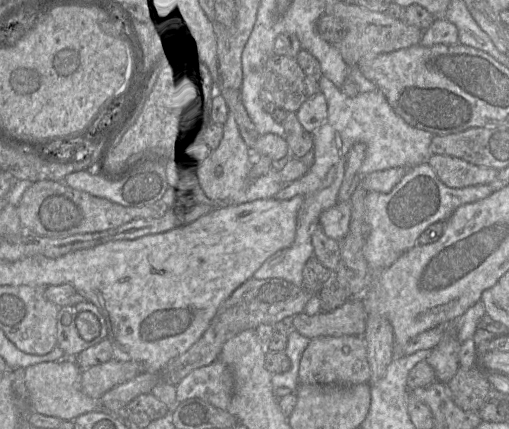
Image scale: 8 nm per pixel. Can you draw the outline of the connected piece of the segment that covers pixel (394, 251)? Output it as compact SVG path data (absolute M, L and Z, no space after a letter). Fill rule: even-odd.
M427 162L409 168L390 192L369 191L365 197L365 206L370 234L363 247L363 254L370 271L389 267L417 244L418 237L430 225L446 221L459 206L481 200L491 193L493 189L486 184L450 188L442 183Z

